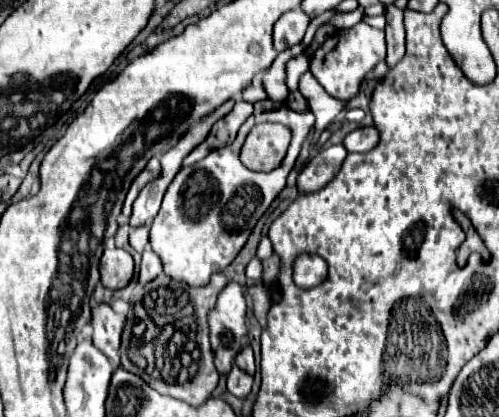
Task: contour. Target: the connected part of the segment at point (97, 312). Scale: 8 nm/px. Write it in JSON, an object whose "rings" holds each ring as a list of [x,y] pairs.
{"rings":[[[99,304],[91,310],[91,340],[111,360],[113,368],[119,368],[119,342],[123,330],[123,316],[113,312],[109,304]]]}

